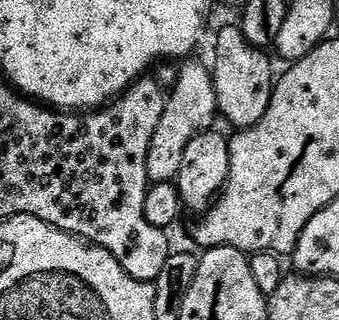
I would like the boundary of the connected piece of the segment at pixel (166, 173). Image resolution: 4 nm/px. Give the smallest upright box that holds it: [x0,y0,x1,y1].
[148,61,219,183]

